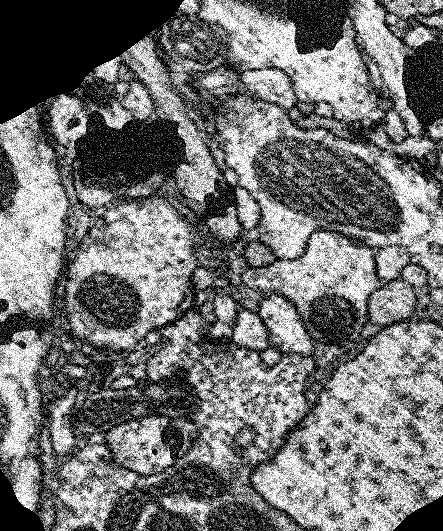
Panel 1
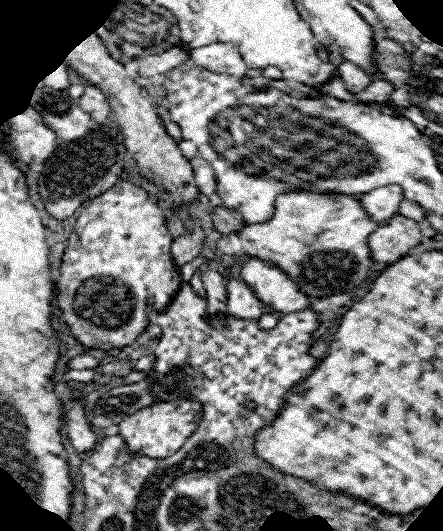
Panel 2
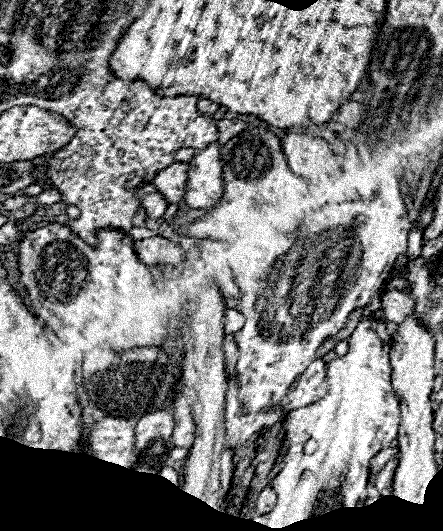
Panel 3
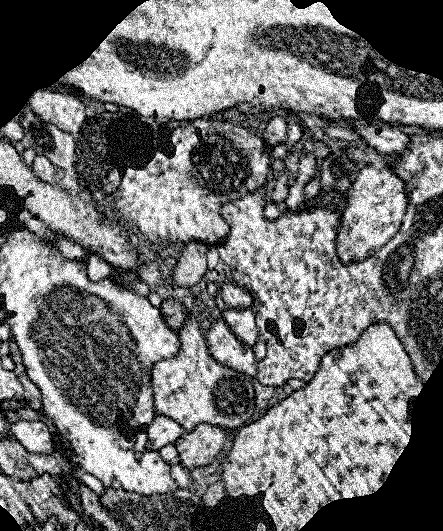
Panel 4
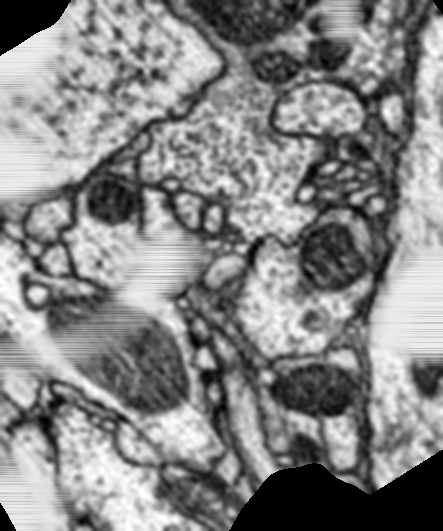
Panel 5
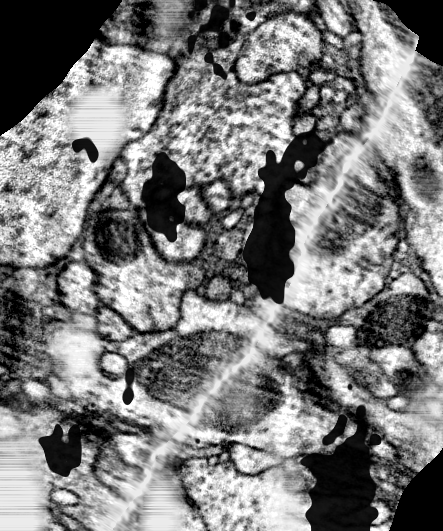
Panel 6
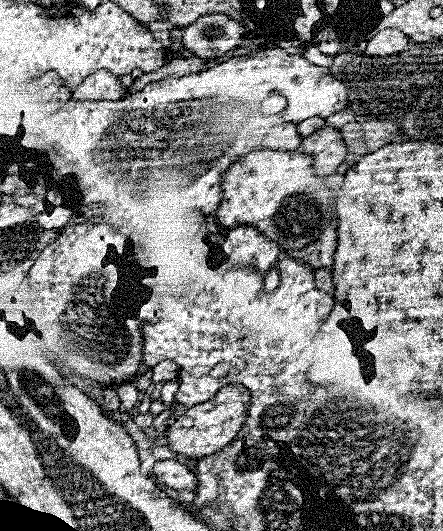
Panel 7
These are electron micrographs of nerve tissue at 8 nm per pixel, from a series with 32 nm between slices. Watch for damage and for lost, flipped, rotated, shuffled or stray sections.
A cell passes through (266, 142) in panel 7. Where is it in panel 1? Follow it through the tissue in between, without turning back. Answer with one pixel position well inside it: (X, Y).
(389, 260)

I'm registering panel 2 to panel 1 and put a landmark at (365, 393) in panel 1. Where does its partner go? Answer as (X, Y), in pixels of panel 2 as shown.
(383, 329)

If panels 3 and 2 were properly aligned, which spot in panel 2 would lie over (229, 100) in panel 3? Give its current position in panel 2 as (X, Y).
(348, 329)

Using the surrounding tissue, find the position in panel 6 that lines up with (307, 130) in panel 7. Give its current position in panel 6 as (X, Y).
(90, 319)

